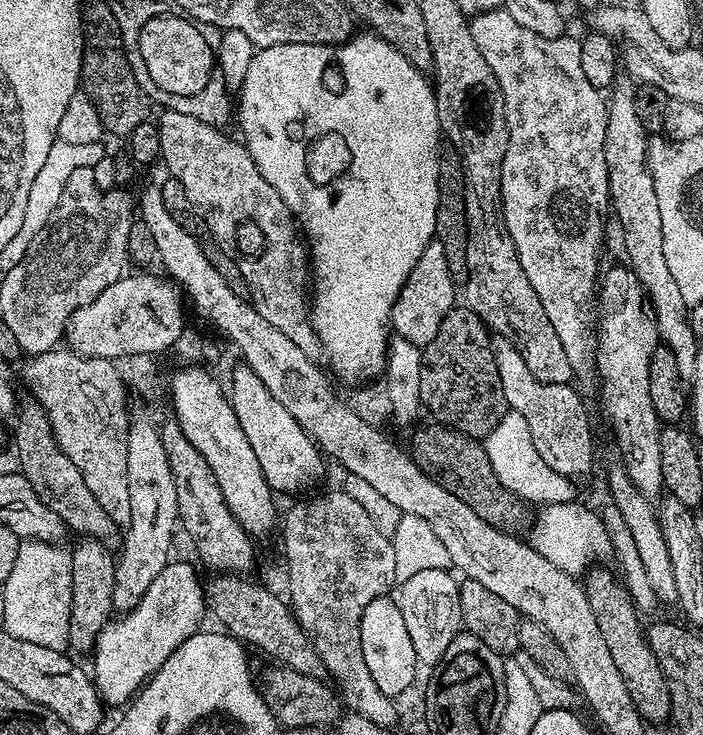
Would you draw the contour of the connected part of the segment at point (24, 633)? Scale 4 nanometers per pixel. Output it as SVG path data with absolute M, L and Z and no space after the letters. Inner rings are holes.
M30 540L21 543L14 566L2 582L2 594L6 598L6 618L2 628L14 638L22 638L22 642L64 650L69 647L72 558L64 546L52 552L56 545L52 542L48 545L48 552L44 552L44 548L40 548L43 542ZM32 548L36 548L36 552L32 552ZM48 564L60 564L60 568L48 568Z

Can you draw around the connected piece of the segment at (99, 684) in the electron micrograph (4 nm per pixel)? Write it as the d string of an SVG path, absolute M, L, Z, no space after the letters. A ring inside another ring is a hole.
M170 562L154 578L150 590L142 594L142 602L134 606L134 610L117 615L109 620L107 626L96 635L96 646L91 653L92 668L90 675L105 705L120 704L124 706L139 693L142 685L162 666L165 656L169 656L182 641L190 638L201 627L200 619L206 616L206 597L204 584L200 576L188 564Z

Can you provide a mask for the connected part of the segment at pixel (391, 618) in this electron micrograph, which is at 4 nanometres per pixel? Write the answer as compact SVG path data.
M391 595L374 598L374 602L366 606L360 620L360 650L382 694L399 698L411 686L412 679L416 676L416 668L418 669L418 661L400 605Z

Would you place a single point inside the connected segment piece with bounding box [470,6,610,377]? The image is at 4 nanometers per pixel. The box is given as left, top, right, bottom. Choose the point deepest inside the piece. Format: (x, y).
(554, 192)

